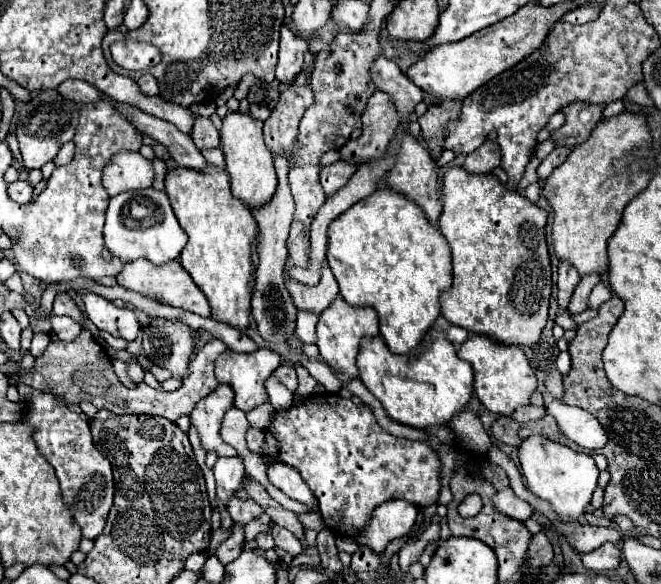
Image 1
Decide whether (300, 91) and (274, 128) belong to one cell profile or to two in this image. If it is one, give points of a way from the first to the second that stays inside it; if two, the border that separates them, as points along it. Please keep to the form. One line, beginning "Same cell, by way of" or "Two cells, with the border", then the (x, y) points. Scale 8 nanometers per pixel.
Same cell, by way of (292, 89), (274, 124)

